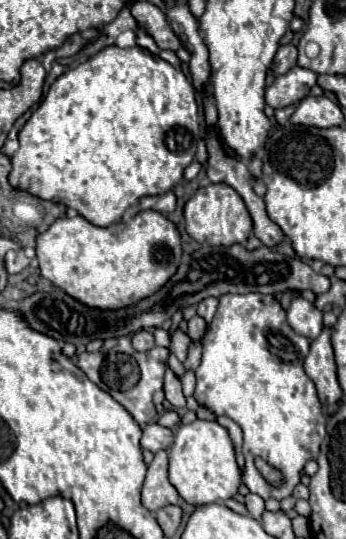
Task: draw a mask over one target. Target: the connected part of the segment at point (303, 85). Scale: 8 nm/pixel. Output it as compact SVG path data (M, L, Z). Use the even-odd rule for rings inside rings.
M291 68L287 74L277 76L275 82L265 92L265 102L271 108L285 108L291 104L299 104L309 92L311 86L317 84L317 74L307 68Z

